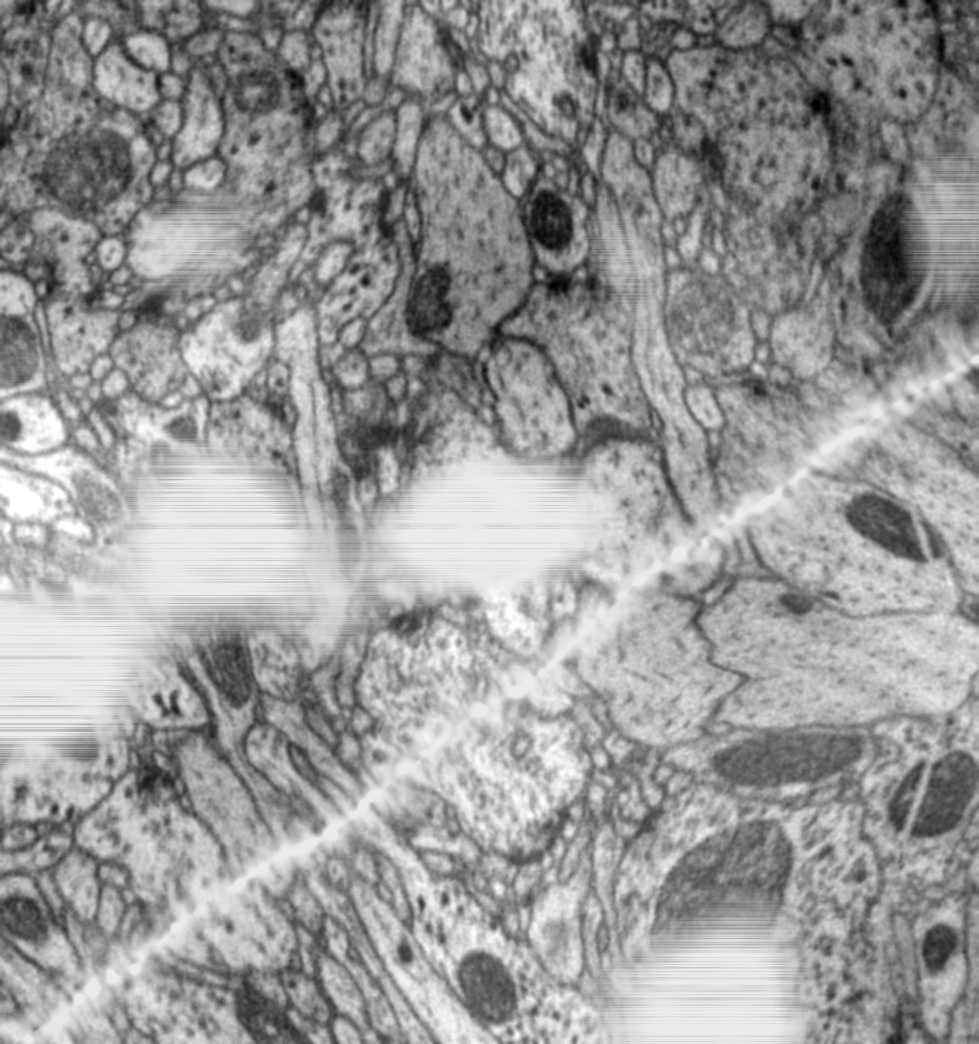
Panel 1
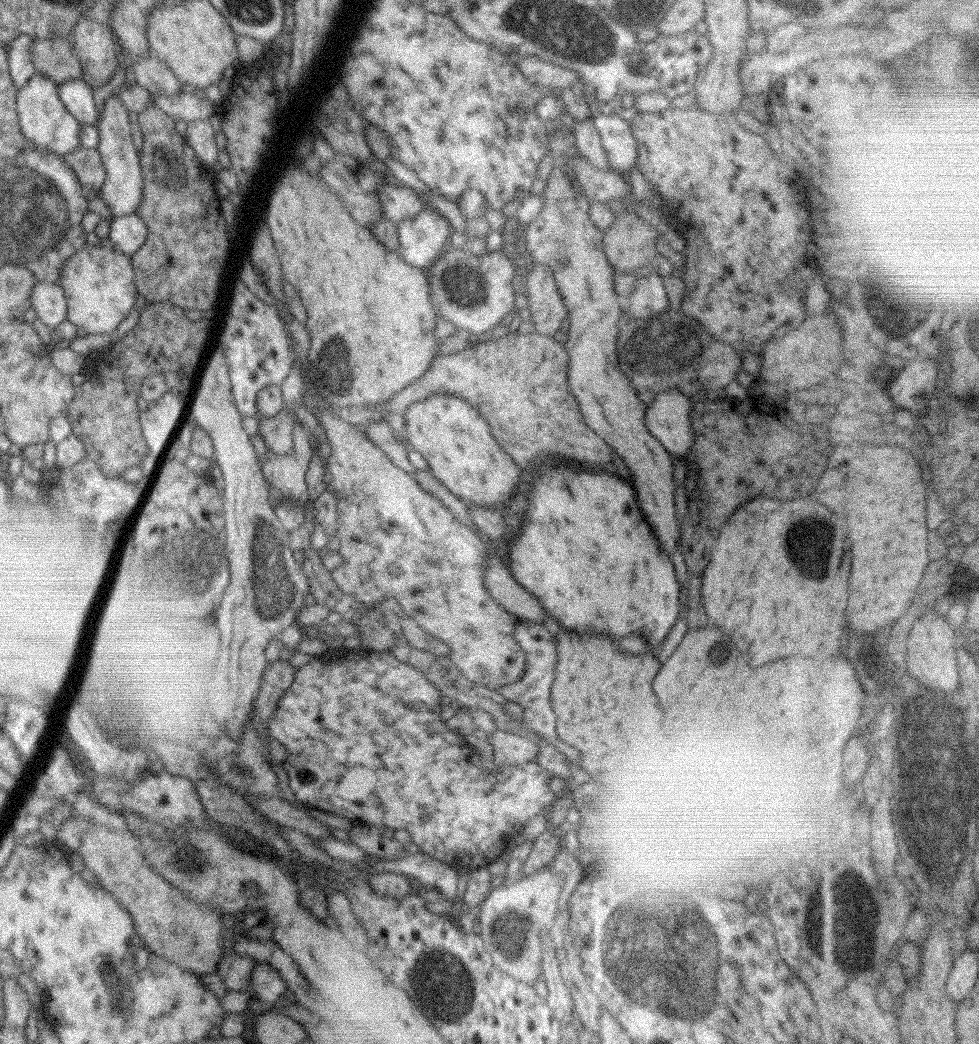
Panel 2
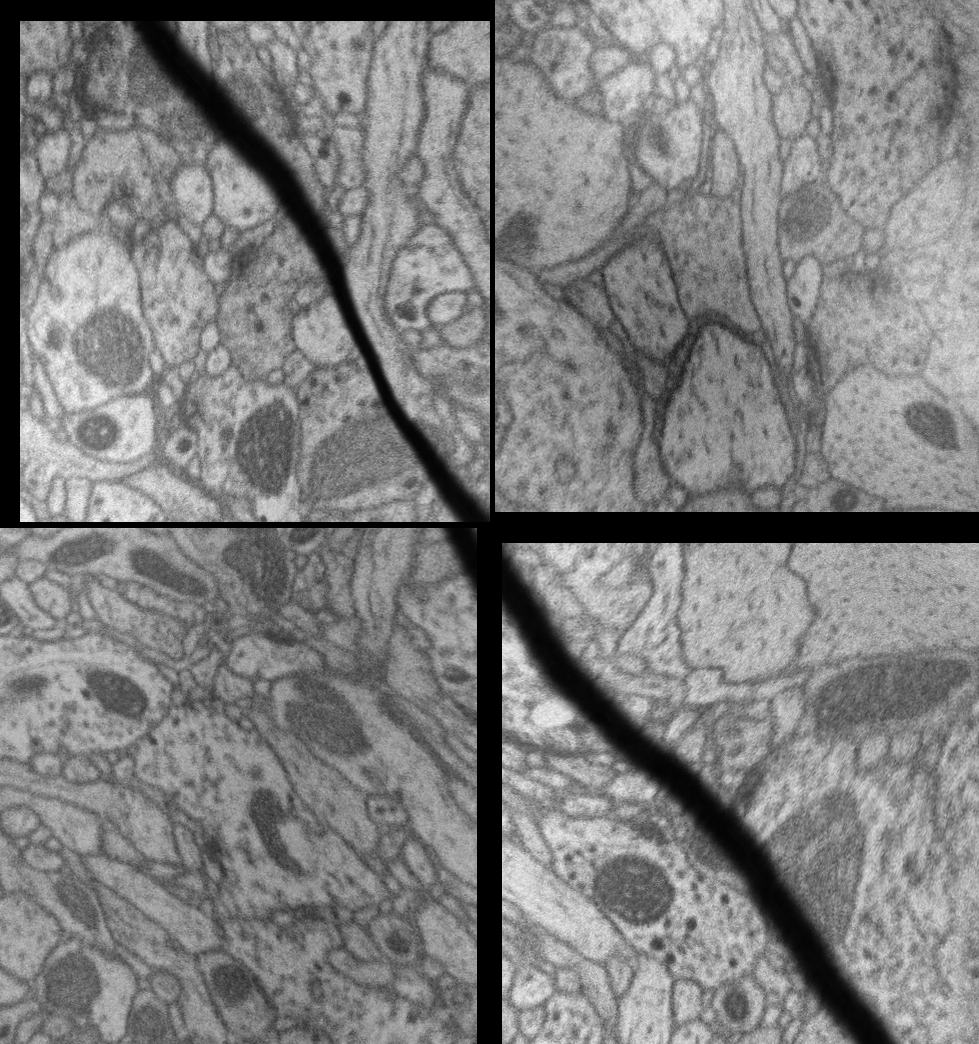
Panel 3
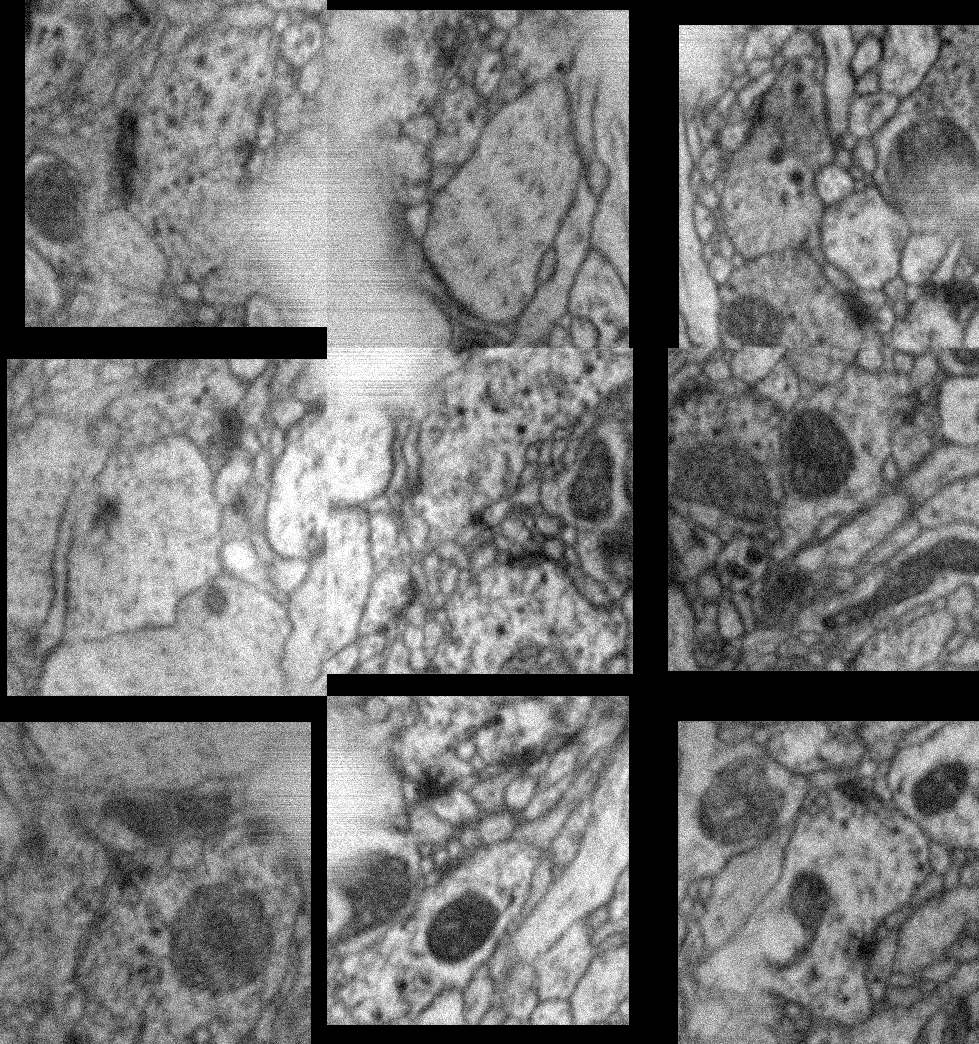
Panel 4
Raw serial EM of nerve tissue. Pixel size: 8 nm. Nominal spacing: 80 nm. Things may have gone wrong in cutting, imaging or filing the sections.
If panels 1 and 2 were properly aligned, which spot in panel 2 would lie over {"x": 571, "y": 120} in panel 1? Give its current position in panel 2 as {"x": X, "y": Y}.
{"x": 492, "y": 185}

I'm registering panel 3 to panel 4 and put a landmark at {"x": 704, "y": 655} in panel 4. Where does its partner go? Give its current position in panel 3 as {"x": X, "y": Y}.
{"x": 341, "y": 619}

